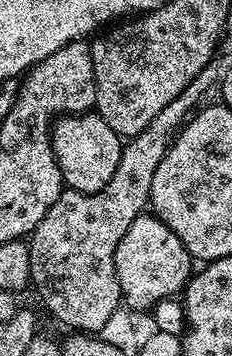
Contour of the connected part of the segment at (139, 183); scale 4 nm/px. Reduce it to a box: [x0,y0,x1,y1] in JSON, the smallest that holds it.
[29,70,215,333]

